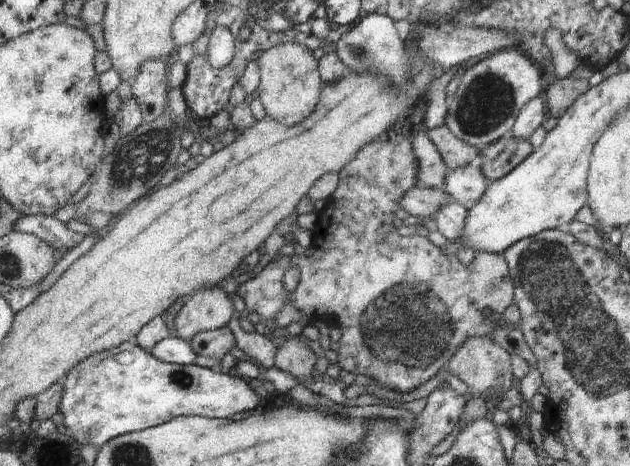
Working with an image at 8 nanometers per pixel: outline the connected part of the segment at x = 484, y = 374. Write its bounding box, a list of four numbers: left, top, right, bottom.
[446,338,515,396]

